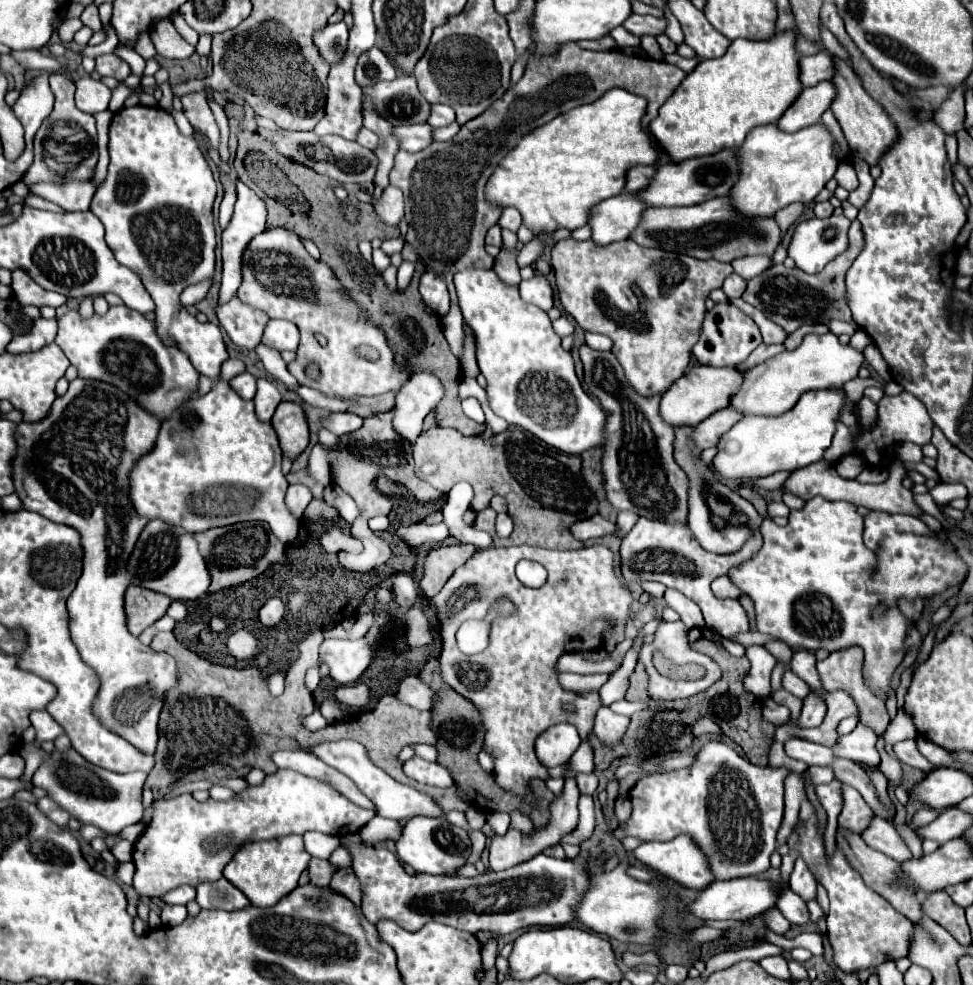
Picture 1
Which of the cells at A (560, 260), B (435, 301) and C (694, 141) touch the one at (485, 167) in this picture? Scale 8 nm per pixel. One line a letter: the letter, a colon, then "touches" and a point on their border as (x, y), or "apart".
A: apart
B: touches (434, 271)
C: touches (665, 102)

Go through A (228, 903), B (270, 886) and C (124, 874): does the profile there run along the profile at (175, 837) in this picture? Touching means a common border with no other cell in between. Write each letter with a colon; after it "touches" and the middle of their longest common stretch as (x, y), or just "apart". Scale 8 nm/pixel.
A: touches (209, 881)
B: touches (254, 841)
C: touches (134, 871)

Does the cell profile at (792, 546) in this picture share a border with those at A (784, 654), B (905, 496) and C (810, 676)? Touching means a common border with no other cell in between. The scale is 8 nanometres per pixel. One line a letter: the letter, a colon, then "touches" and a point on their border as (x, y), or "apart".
A: touches (785, 642)
B: touches (832, 500)
C: touches (805, 649)

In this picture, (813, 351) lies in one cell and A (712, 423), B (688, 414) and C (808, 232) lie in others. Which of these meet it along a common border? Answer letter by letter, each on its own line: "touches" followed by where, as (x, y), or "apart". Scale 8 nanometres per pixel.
A: touches (735, 410)
B: touches (737, 388)
C: apart

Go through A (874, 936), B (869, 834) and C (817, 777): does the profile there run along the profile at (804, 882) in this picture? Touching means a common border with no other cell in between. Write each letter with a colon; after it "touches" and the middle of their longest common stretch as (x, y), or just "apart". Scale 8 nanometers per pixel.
A: touches (808, 867)
B: apart
C: apart

